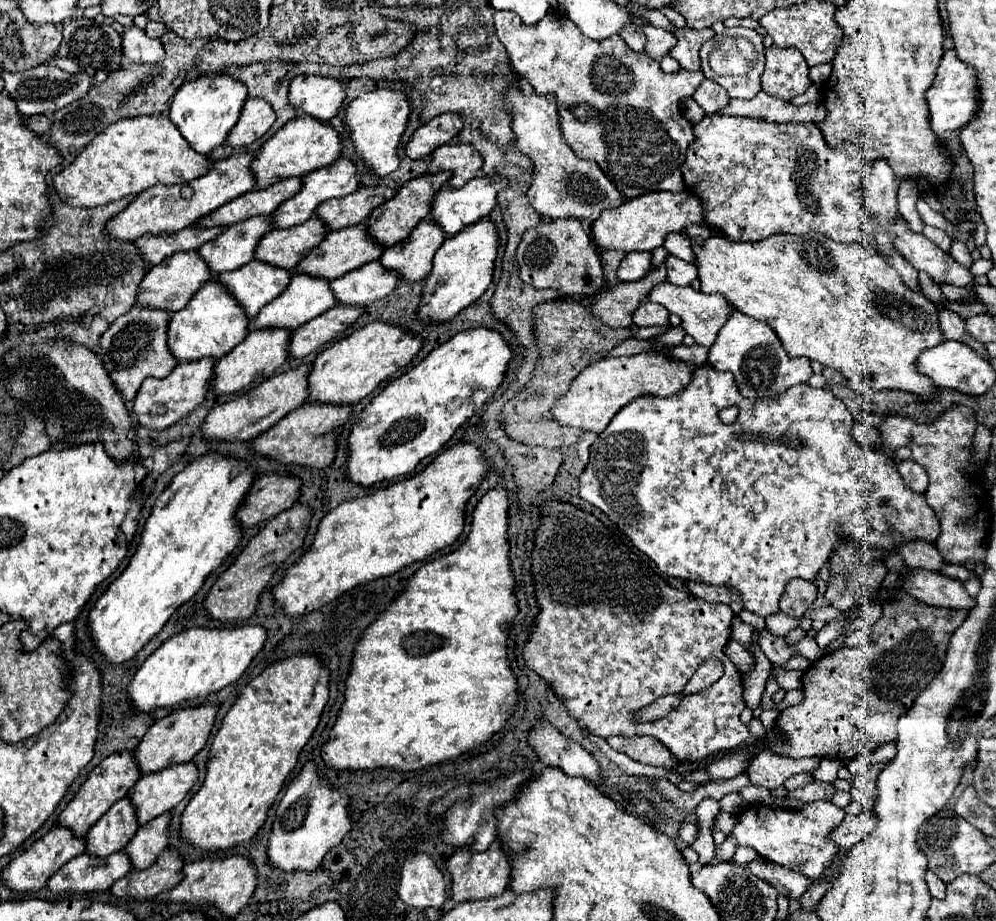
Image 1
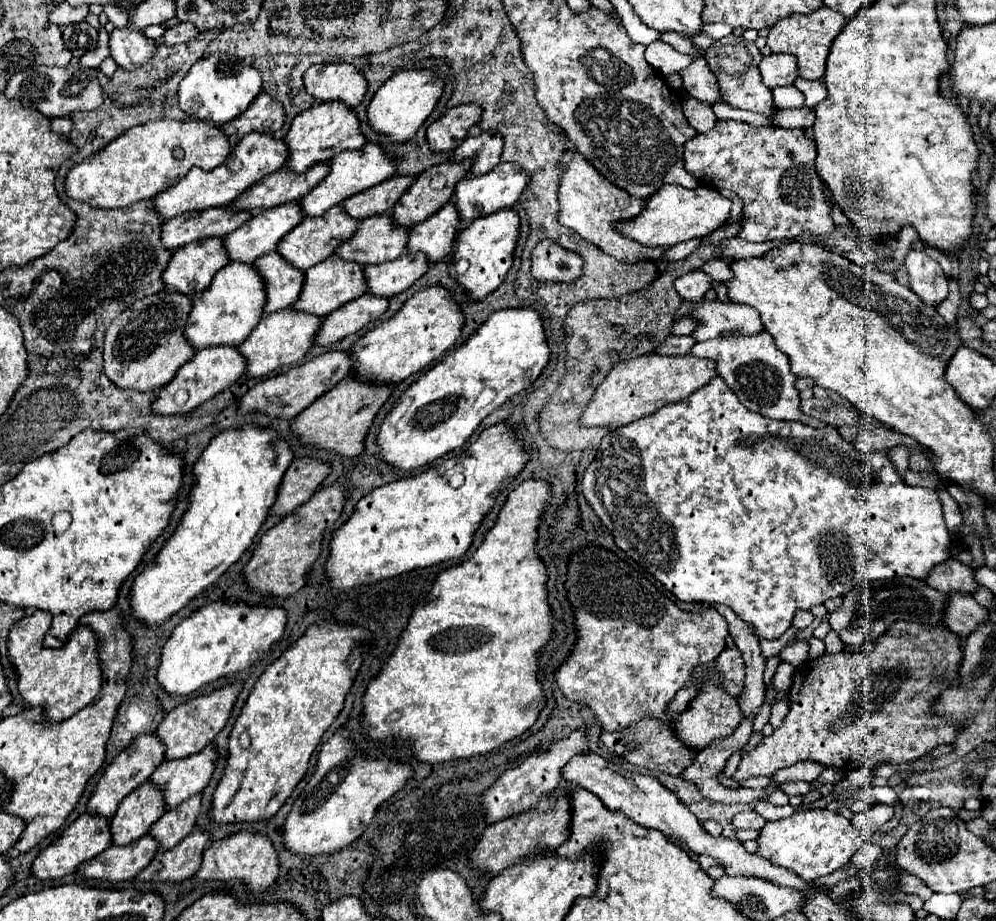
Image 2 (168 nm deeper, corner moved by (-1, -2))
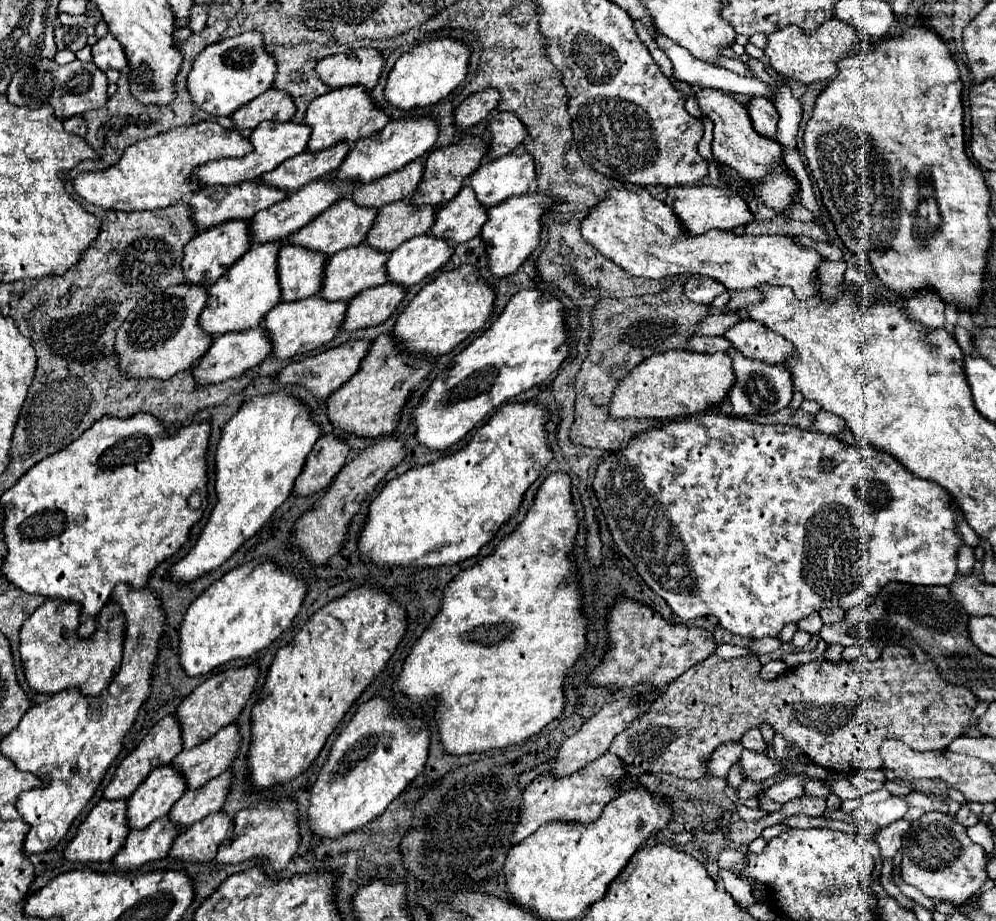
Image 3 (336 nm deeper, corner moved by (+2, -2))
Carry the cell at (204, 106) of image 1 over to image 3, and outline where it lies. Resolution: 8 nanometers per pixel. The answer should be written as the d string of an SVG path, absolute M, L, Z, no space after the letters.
M247 31L231 39L221 39L205 47L189 73L189 93L193 103L211 115L233 115L239 107L247 105L261 93L269 91L277 73L277 63L265 51L263 35Z

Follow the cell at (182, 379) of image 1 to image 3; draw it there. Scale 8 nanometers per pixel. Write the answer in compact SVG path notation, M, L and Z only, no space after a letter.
M261 325L251 327L247 331L239 331L239 333L223 333L213 339L213 345L201 357L201 363L193 369L193 375L199 381L199 385L209 385L209 383L233 379L233 377L243 375L247 369L259 365L271 351L273 351L273 343Z

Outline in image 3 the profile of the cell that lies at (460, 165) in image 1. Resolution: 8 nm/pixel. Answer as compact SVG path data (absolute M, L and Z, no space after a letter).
M495 111L495 115L489 121L489 159L499 159L517 147L523 145L523 139L527 137L527 129L517 119L517 115L511 115L509 111Z

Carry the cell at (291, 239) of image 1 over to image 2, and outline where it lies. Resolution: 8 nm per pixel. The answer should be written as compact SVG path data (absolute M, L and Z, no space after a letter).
M332 207L330 211L326 211L326 215L318 217L318 219L304 219L302 223L298 223L276 247L278 255L282 259L286 259L288 263L292 263L294 267L306 271L318 263L322 263L324 259L328 259L334 249L344 241L344 239L350 239L354 235L358 227L358 221L356 219L350 219L350 215L340 207Z

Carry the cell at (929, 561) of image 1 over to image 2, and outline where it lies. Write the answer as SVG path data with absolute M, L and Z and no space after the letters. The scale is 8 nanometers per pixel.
M946 559L946 563L934 567L934 571L930 571L930 575L926 575L926 579L922 581L928 587L936 587L942 593L950 591L972 593L978 587L976 579L972 577L972 567L962 565L958 559Z

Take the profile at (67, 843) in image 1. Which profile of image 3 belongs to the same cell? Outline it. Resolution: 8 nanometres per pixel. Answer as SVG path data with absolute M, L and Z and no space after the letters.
M119 799L119 801L99 801L93 811L89 813L89 817L81 823L75 839L67 845L65 849L65 859L69 861L111 861L117 851L123 847L125 839L127 839L129 831L127 831L127 801Z

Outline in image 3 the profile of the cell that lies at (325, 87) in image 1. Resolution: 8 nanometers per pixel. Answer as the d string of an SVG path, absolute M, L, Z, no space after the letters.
M361 47L349 53L331 55L319 61L317 73L331 87L347 87L347 85L363 85L365 89L373 89L381 77L385 65L385 55L371 47Z

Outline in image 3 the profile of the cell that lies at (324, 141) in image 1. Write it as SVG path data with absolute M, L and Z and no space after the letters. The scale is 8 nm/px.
M349 85L349 87L341 87L341 89L331 89L329 93L313 99L305 113L305 123L313 131L307 149L321 151L321 149L337 145L339 141L347 141L353 145L355 141L381 131L389 121L391 121L391 117L375 105L371 93L365 87L361 89L359 85Z

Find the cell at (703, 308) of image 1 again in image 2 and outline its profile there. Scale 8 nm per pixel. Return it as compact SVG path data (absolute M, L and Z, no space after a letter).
M692 301L694 309L688 313L688 317L696 323L696 329L690 333L696 341L708 341L720 335L728 333L744 333L744 335L754 335L762 331L762 321L760 315L754 307L748 305L738 305L734 301Z

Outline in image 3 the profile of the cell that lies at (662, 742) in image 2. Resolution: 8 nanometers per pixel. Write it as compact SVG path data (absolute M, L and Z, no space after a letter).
M899 645L885 647L875 661L815 661L793 667L773 681L763 681L759 669L761 663L753 653L737 659L719 659L715 653L709 655L675 679L645 715L613 739L609 749L627 765L635 765L647 773L669 773L694 780L707 769L707 761L717 747L729 741L741 741L749 727L767 723L775 733L781 733L785 741L795 743L815 765L833 773L845 773L845 765L853 771L881 767L879 747L885 739L899 739L915 751L947 749L953 739L965 733L973 707L979 703L965 687L947 683L933 663L917 663L911 659L911 653Z

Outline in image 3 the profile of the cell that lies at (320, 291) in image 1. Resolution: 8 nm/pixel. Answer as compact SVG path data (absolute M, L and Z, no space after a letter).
M365 243L331 255L325 265L325 279L323 279L321 297L325 297L327 301L351 301L361 291L387 283L387 267L385 267L387 259L389 259L387 253L375 251L373 247L367 247Z

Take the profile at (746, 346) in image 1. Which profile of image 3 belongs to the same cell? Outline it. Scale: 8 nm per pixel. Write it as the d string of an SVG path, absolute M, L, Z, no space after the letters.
M731 349L727 353L733 359L733 367L735 367L735 375L737 375L735 385L729 391L733 415L769 415L769 413L777 413L777 411L785 409L789 405L791 395L793 395L793 381L791 381L791 375L787 375L787 371L783 371L783 367L765 365L765 363L747 359L735 349Z

